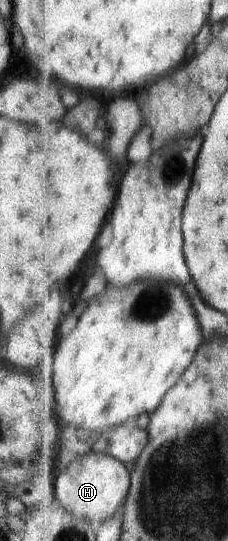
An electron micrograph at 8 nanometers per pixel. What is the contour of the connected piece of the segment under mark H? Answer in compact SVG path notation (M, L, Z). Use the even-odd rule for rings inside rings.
M86 449L74 450L70 453L72 465L64 469L61 465L55 481L55 489L63 506L72 511L76 517L86 519L90 523L100 521L106 523L118 515L118 511L125 507L130 489L133 486L132 474L121 459L99 451Z

